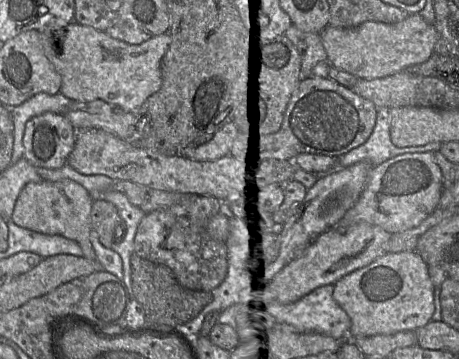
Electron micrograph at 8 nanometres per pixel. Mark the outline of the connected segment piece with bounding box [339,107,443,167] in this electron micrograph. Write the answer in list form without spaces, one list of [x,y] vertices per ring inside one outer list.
[[[378,108],[375,127],[368,140],[339,157],[339,163],[343,167],[351,166],[359,162],[367,162],[372,167],[407,153],[440,151],[440,142],[431,142],[422,146],[397,147],[390,138],[390,108]]]

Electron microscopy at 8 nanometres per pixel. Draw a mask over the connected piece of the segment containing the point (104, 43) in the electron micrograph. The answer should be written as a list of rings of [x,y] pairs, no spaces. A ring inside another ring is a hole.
[[[73,21],[65,27],[63,44],[57,47],[58,52],[53,47],[53,40],[40,32],[43,53],[61,76],[60,93],[75,102],[103,100],[122,111],[139,112],[146,100],[161,88],[161,61],[170,44],[169,33],[153,36],[140,44],[129,44]]]

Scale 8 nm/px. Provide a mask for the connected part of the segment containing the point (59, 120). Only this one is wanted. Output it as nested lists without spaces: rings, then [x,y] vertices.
[[[47,112],[31,118],[23,135],[24,158],[33,166],[62,168],[75,145],[76,130],[63,114]]]

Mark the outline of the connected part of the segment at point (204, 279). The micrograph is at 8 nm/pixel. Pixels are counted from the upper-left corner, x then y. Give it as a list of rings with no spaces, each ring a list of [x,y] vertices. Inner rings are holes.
[[[185,195],[177,205],[147,213],[137,228],[134,253],[167,267],[181,286],[211,292],[224,281],[228,270],[226,244],[212,239],[206,231],[208,221],[220,213],[221,204],[213,196]]]

